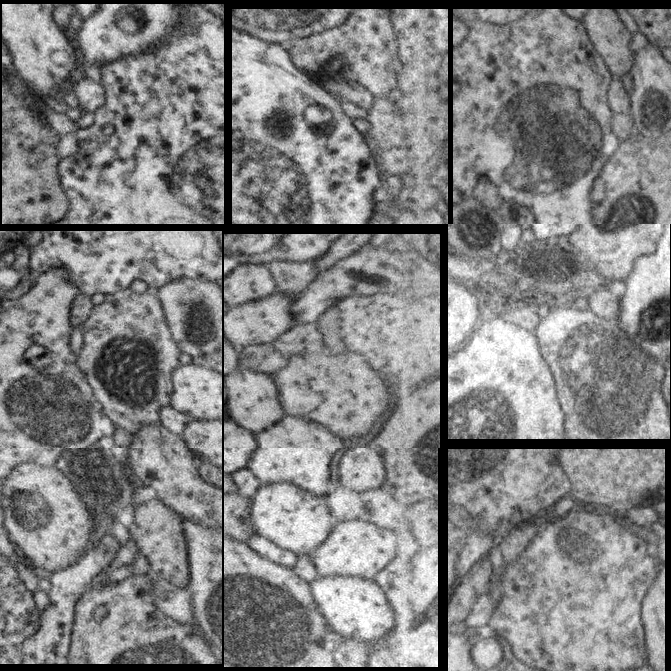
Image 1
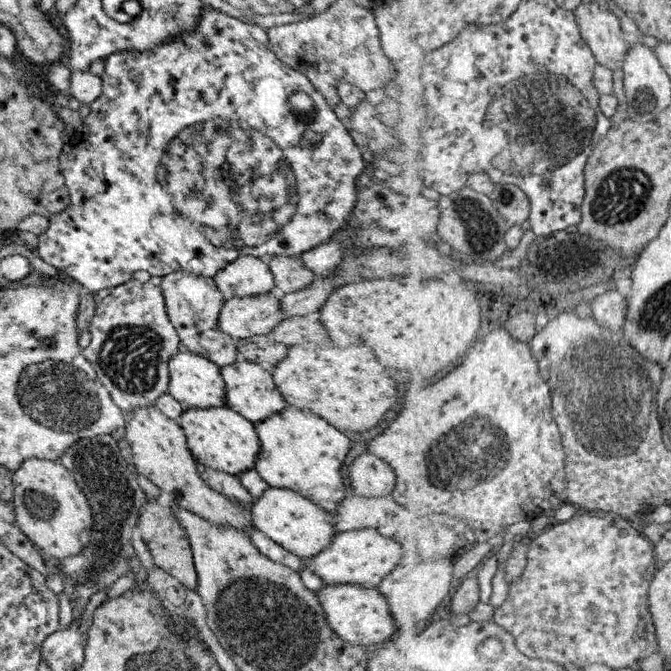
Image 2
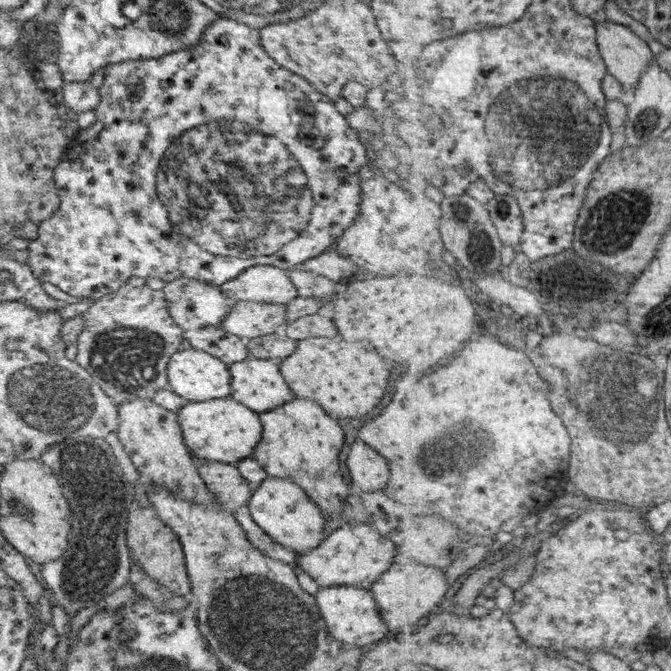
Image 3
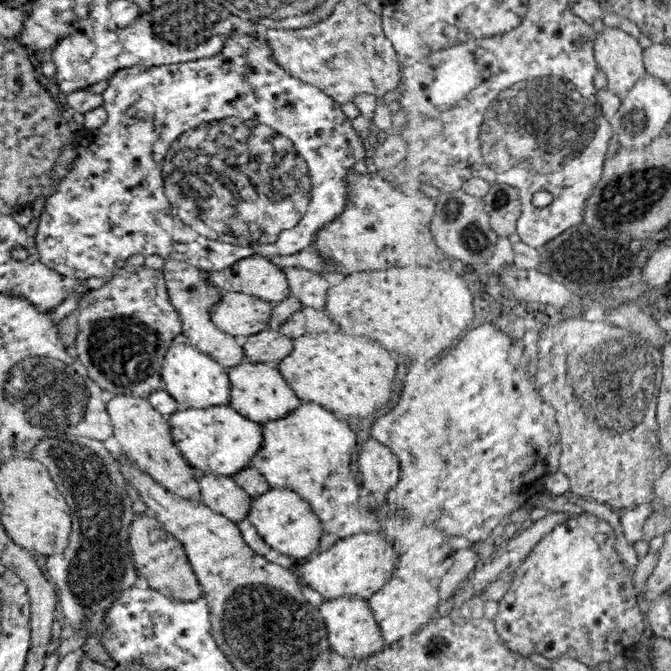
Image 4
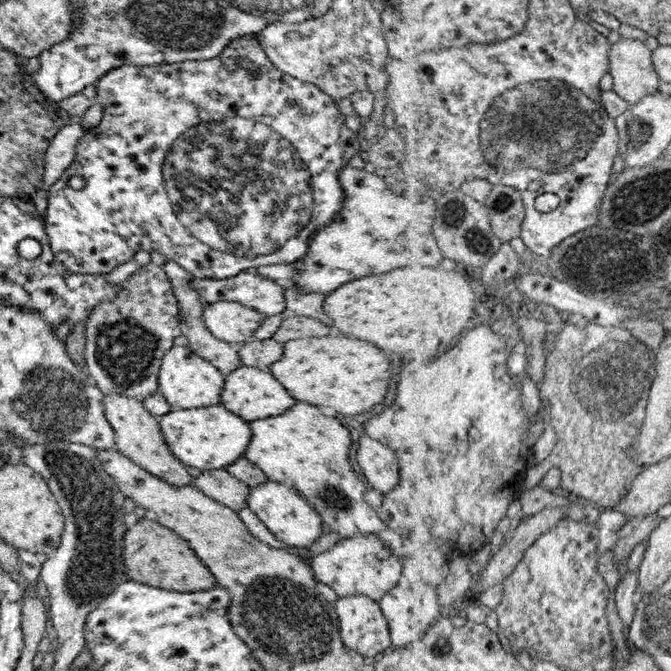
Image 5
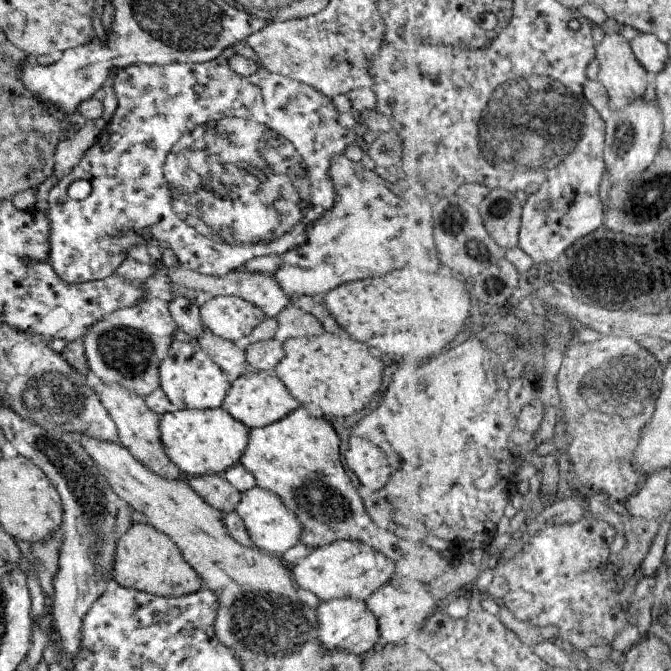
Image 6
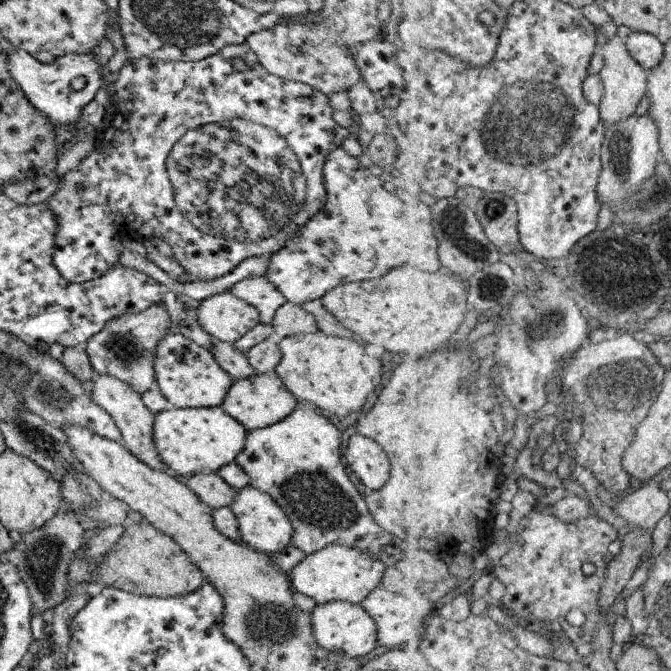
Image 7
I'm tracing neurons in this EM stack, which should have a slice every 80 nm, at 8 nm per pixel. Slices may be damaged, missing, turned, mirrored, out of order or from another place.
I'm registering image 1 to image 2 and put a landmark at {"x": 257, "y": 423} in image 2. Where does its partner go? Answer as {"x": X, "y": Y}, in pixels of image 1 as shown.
{"x": 253, "y": 433}

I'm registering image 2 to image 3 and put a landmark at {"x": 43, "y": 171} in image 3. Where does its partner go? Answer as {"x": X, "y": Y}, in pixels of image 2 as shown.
{"x": 52, "y": 161}

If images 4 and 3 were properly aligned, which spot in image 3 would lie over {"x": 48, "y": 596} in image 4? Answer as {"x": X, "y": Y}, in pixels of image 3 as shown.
{"x": 41, "y": 599}

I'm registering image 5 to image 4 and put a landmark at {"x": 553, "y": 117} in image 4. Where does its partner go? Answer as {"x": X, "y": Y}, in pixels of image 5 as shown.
{"x": 560, "y": 120}

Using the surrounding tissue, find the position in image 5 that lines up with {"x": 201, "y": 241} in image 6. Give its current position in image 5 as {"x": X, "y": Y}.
{"x": 200, "y": 245}

